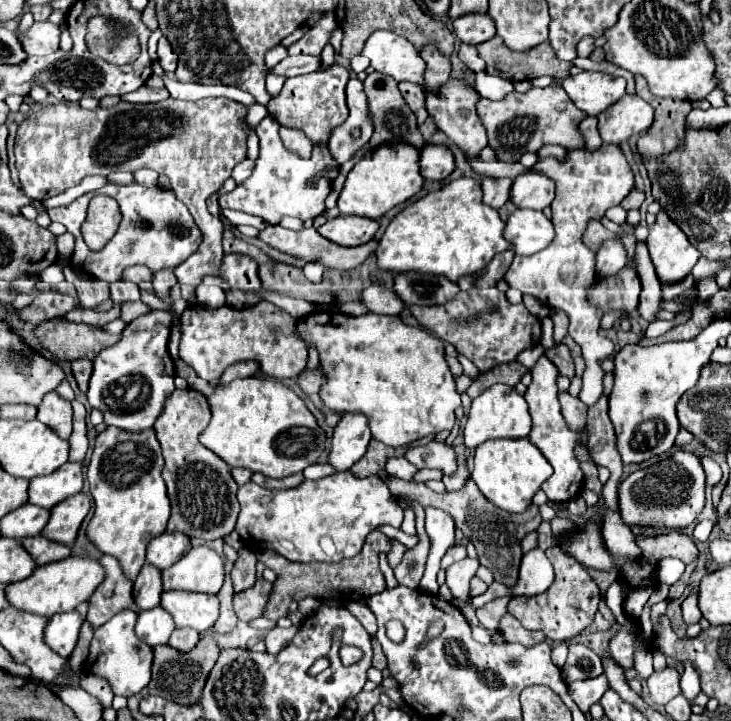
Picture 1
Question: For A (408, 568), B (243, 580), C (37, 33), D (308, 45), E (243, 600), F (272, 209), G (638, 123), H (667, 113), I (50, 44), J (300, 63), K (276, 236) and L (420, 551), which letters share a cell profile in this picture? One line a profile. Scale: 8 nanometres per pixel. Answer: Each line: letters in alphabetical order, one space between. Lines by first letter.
A L
B
C I
D
E
F
G
H
J
K

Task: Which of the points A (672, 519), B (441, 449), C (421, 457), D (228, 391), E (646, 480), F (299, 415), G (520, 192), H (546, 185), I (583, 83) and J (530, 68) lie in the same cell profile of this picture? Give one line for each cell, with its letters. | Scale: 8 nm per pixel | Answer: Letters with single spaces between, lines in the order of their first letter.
A E
B C
D F
G H
I
J

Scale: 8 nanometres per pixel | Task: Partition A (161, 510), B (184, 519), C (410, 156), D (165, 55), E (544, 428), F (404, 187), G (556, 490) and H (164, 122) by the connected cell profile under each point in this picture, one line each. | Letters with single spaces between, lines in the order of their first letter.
A
B
C F
D
E G
H

